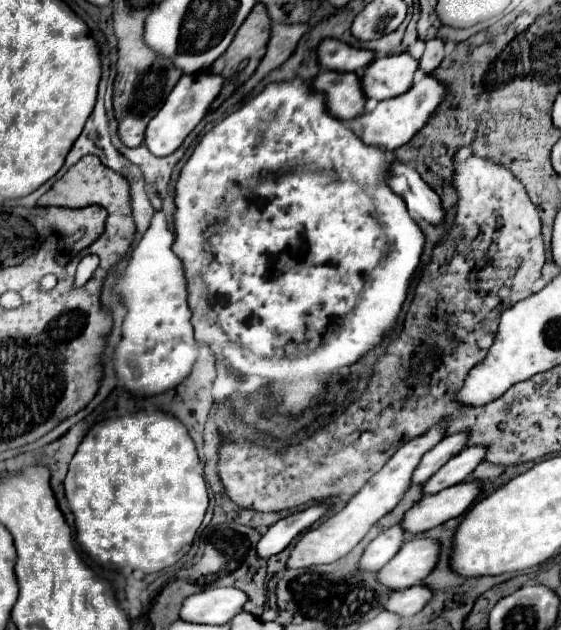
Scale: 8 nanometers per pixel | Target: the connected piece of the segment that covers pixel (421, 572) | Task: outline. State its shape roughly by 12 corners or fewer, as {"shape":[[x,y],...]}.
{"shape":[[412,537],[378,571],[390,589],[418,585],[440,559],[442,543]]}

